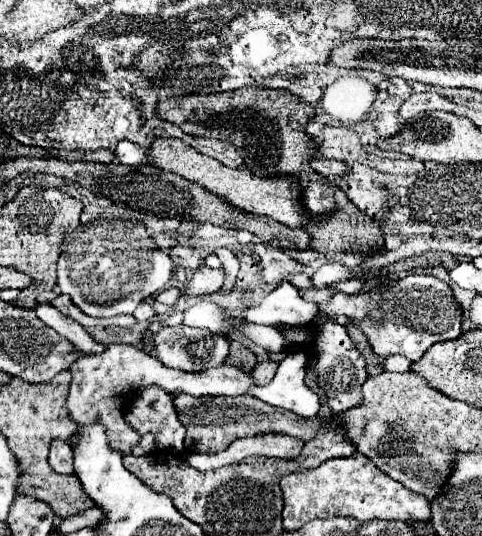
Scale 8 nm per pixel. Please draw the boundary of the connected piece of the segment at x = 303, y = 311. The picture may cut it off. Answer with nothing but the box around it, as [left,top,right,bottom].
[241,280,317,326]

